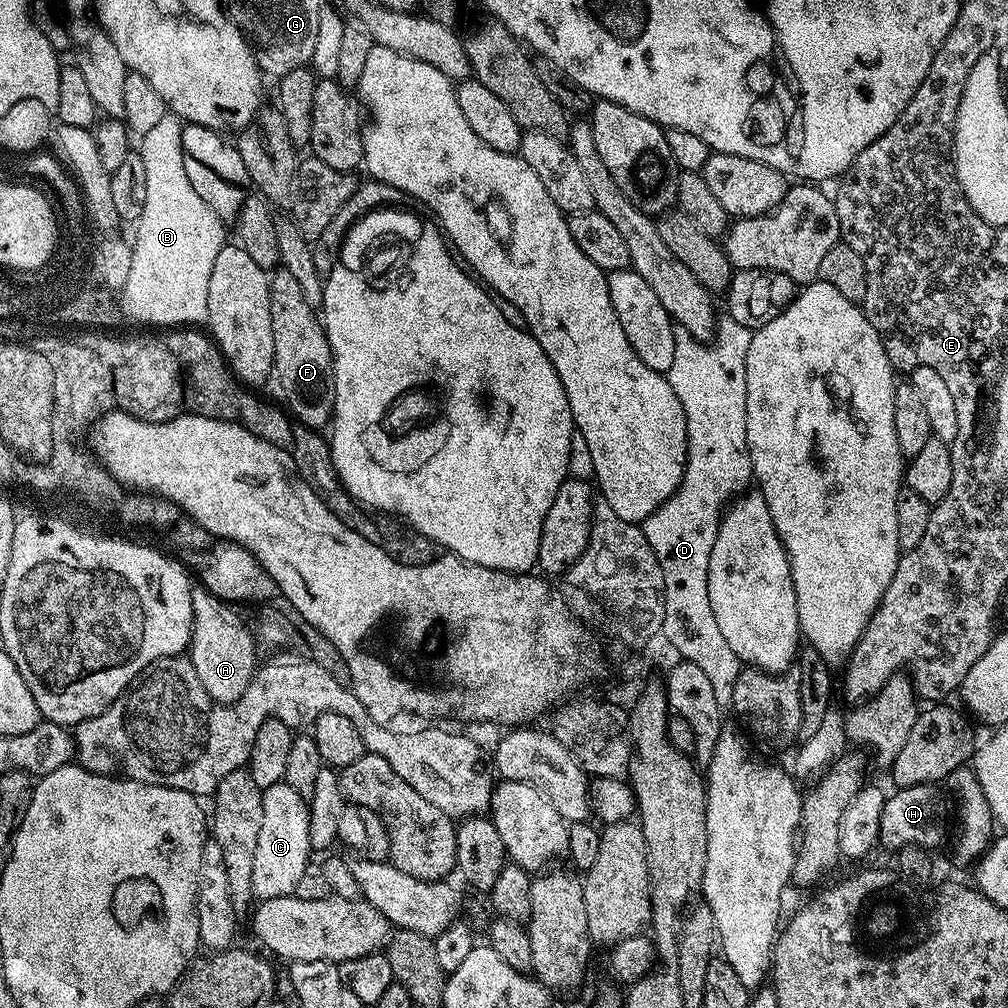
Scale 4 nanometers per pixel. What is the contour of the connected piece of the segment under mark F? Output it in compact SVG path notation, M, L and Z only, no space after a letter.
M283 266L271 273L270 327L274 330L274 380L284 391L287 411L307 428L329 427L336 407L336 375L332 373L332 351L317 309L306 302L298 282Z

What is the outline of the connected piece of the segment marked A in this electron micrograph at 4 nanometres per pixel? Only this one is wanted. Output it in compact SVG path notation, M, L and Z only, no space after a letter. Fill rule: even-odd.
M202 586L193 587L190 659L194 670L198 670L198 679L202 682L202 686L206 686L206 694L210 694L210 698L214 698L218 704L231 705L238 702L238 698L242 698L242 694L246 694L252 677L258 671L256 640L252 637L251 627L236 612L239 611L227 600L219 600L217 596L210 594Z

